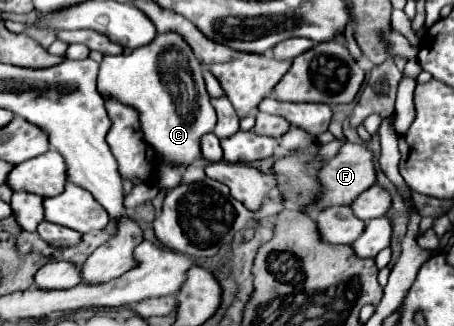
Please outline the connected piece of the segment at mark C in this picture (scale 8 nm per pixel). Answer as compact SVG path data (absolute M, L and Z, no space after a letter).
M174 32L158 34L152 44L136 48L130 54L104 56L98 72L98 92L114 96L140 112L144 138L162 156L164 164L190 166L202 156L200 138L216 126L216 112L204 88L200 62Z

